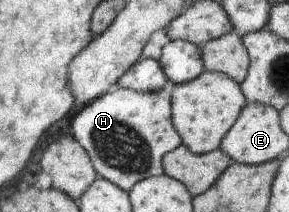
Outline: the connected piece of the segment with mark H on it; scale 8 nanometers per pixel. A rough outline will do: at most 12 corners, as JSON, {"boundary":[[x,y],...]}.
{"boundary":[[175,83],[120,88],[82,108],[72,133],[98,177],[126,193],[164,174],[182,144]]}

